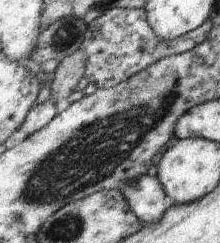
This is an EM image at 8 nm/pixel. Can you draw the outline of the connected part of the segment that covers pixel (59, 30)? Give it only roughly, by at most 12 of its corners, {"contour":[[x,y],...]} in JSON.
{"contour":[[69,16],[47,24],[30,59],[45,63],[82,47],[88,24]]}

